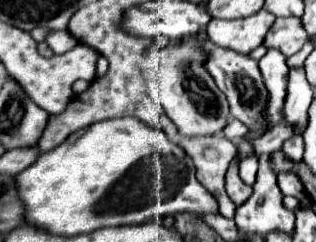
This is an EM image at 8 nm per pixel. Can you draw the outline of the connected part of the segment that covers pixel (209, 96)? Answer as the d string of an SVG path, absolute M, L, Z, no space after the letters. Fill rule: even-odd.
M202 30L200 34L188 36L170 44L162 50L150 46L140 62L140 72L146 82L148 94L154 102L162 104L168 118L176 124L178 132L184 136L202 136L216 134L228 124L228 102L224 94L218 90L212 76L208 76L204 68L204 48L202 42L208 40L208 34Z

